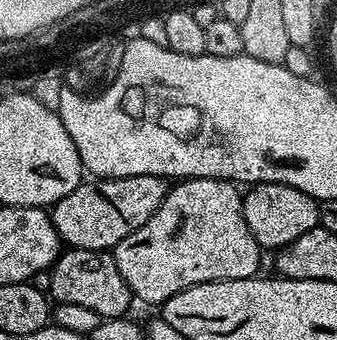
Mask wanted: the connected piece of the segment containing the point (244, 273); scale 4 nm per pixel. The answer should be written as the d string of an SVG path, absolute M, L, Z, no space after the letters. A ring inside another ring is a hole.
M186 178L177 181L162 200L158 212L154 212L142 228L134 228L134 232L130 232L130 236L123 238L111 251L118 272L122 272L122 280L126 280L133 295L139 301L141 298L144 302L156 304L163 304L170 300L170 296L198 284L257 277L260 254L262 248L246 224L241 187L227 178Z

